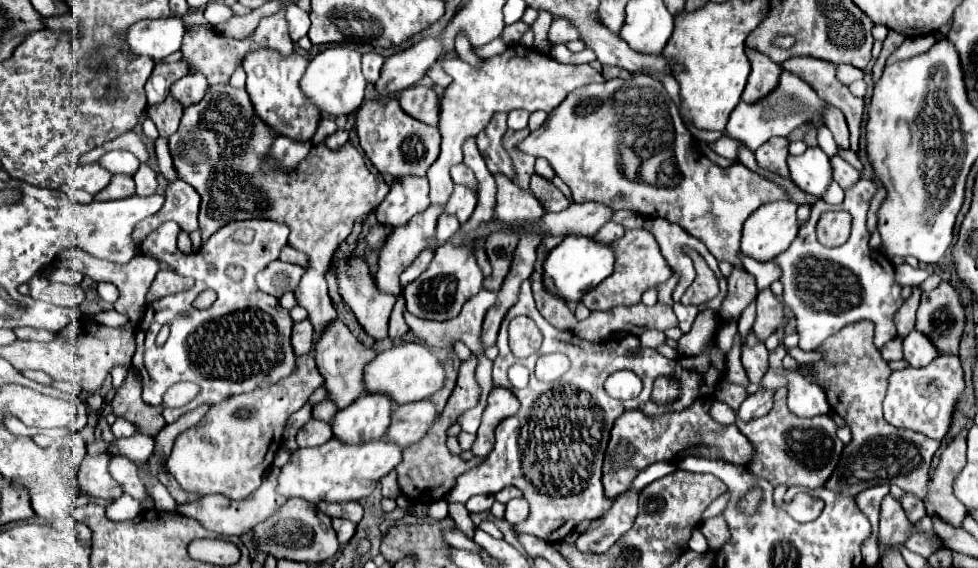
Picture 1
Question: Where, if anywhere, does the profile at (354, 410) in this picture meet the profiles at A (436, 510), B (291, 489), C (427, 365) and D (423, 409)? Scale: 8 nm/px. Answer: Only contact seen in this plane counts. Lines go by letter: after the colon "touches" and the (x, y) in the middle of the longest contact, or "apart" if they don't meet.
A: apart
B: touches (357, 443)
C: touches (384, 395)
D: touches (390, 421)

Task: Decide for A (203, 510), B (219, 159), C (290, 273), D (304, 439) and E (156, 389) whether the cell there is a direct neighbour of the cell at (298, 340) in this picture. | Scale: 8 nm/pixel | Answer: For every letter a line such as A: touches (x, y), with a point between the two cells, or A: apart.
A: apart
B: touches (312, 325)
C: apart
D: apart
E: touches (291, 342)

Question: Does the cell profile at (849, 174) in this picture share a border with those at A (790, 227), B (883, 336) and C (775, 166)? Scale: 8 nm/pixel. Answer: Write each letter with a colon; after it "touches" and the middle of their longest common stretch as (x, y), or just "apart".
A: apart
B: touches (852, 184)
C: apart

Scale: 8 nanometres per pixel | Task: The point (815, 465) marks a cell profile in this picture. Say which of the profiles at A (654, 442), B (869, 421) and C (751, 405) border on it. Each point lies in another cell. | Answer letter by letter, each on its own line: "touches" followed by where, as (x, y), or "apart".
A: touches (747, 440)
B: touches (835, 465)
C: touches (760, 416)

